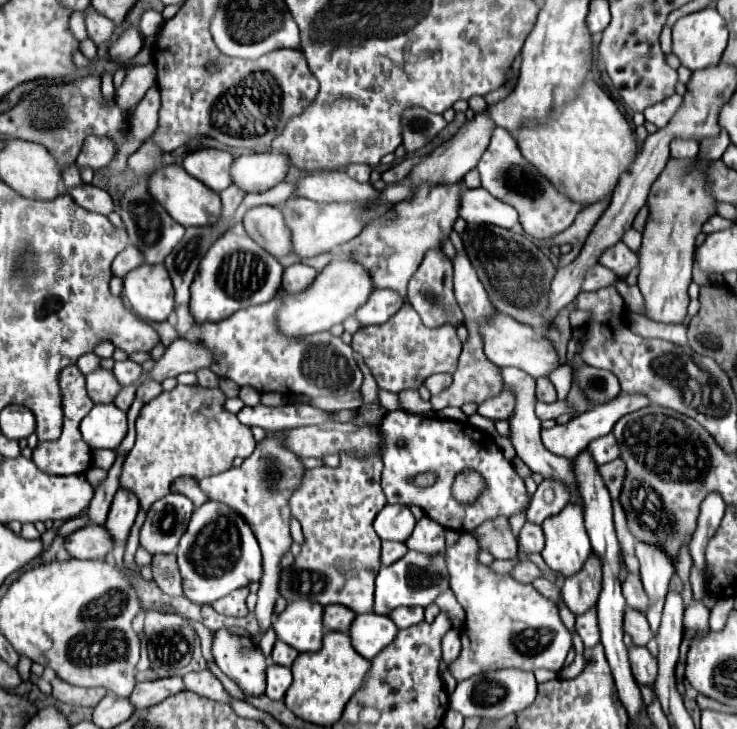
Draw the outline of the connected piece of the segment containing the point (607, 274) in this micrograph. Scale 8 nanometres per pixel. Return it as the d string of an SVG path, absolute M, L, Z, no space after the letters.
M596 264L596 266L592 266L592 268L586 272L584 282L582 282L582 290L586 290L586 292L588 292L588 290L600 290L600 288L612 286L616 280L618 280L618 276L616 276L612 270Z

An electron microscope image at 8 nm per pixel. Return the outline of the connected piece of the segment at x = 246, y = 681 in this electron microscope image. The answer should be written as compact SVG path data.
M240 628L218 630L212 642L212 656L216 666L238 684L238 688L248 696L260 696L266 690L266 658L260 652L258 640Z

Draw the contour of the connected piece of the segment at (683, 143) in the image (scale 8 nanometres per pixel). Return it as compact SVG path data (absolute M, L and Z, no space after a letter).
M676 138L670 142L670 156L672 158L694 158L698 156L698 142L696 140L682 140L682 138Z

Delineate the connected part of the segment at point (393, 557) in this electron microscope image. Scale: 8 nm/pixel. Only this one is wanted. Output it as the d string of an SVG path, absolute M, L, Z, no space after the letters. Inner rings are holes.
M382 542L382 566L390 566L408 552L408 546L402 542Z

